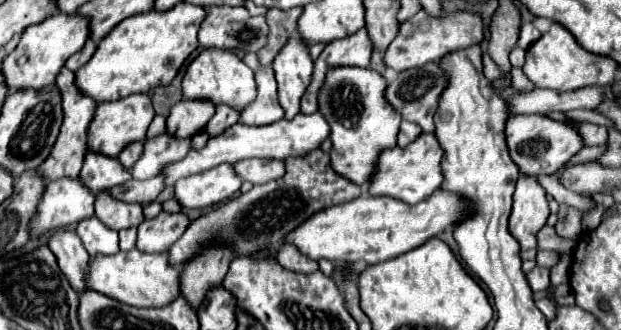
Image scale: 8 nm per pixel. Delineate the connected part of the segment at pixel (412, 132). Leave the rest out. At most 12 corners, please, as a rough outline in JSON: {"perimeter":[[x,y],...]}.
{"perimeter":[[402,121],[398,147],[406,147],[422,133],[420,125]]}

